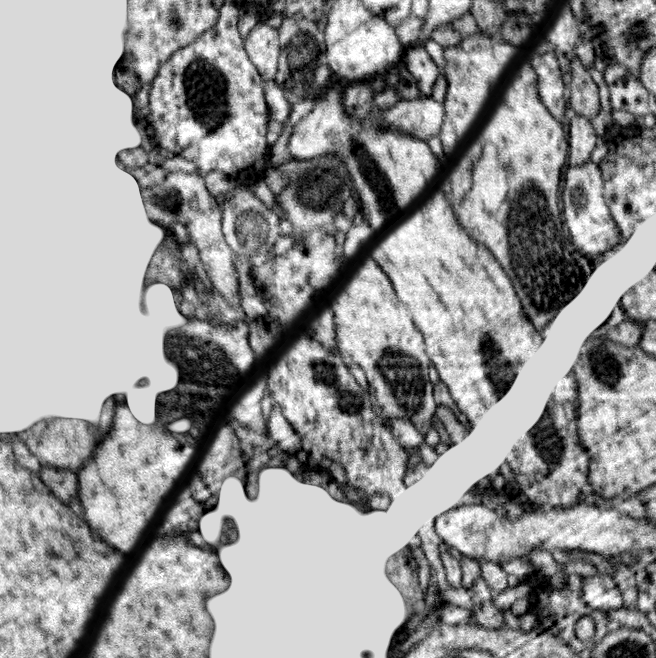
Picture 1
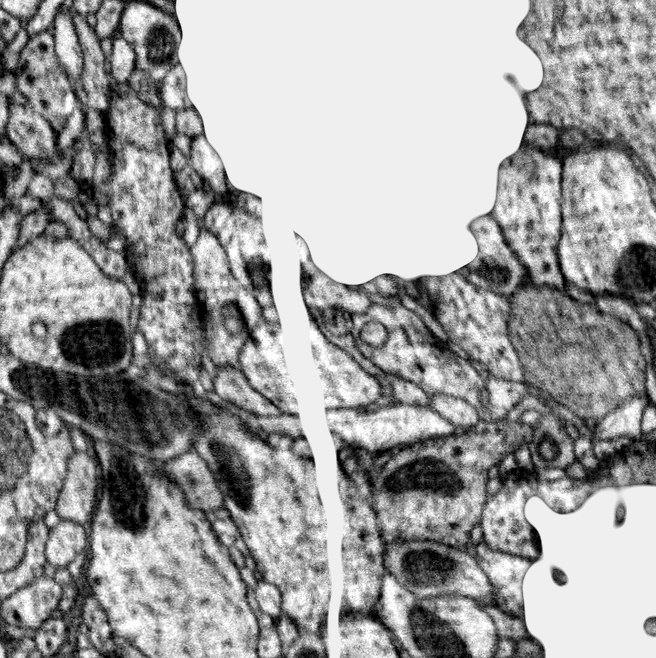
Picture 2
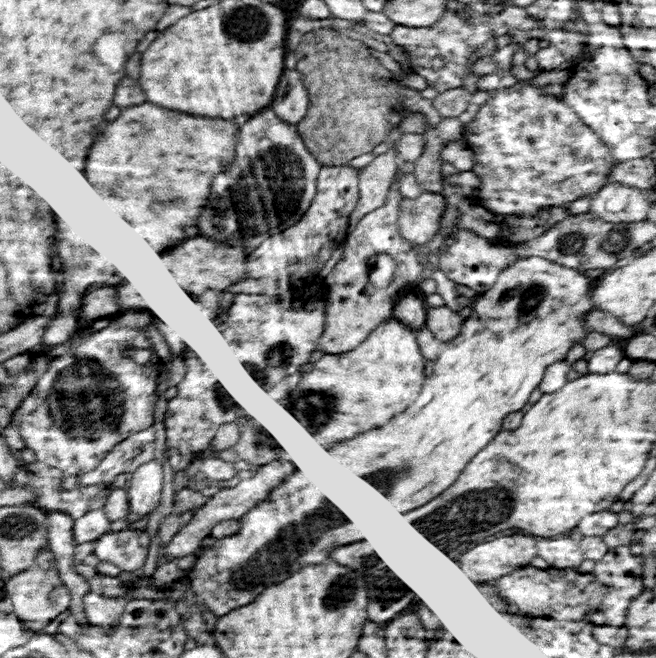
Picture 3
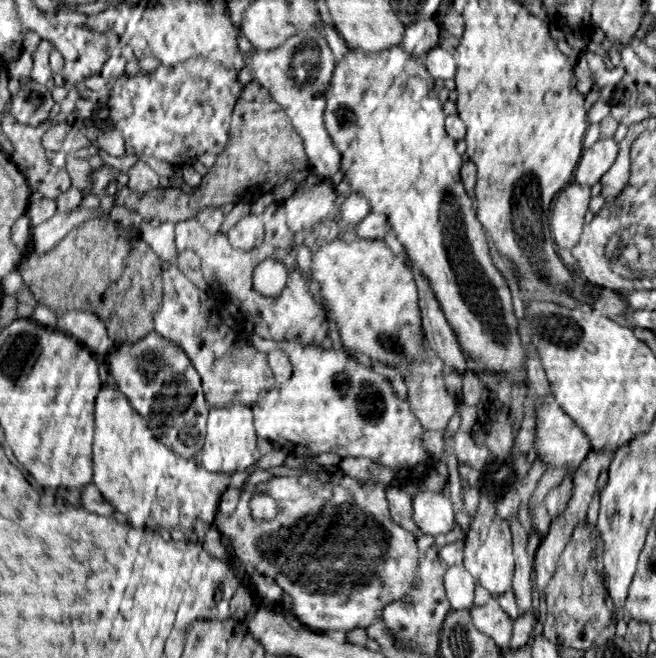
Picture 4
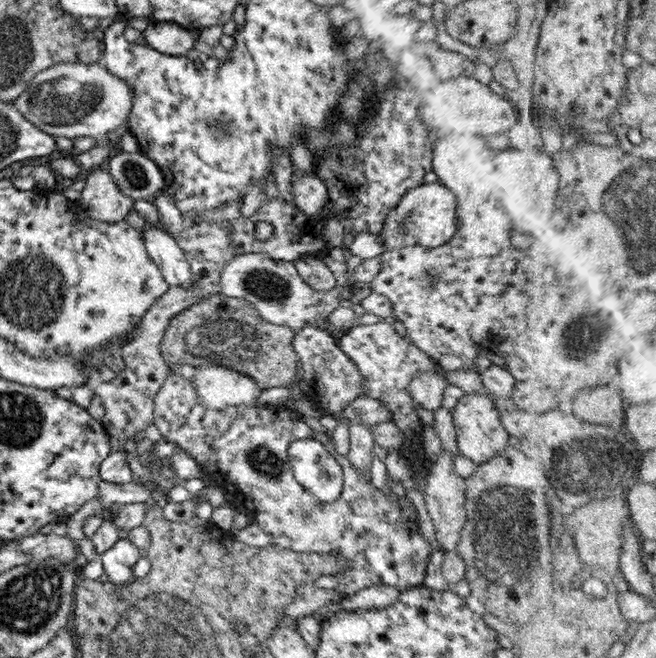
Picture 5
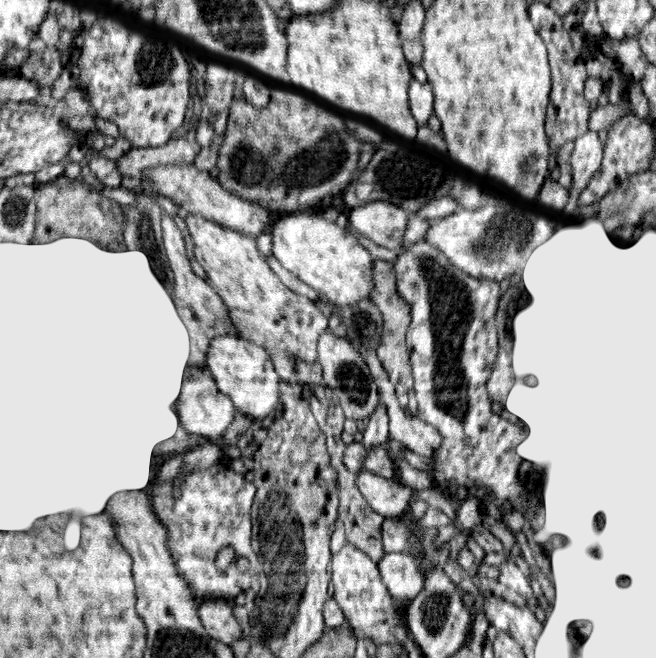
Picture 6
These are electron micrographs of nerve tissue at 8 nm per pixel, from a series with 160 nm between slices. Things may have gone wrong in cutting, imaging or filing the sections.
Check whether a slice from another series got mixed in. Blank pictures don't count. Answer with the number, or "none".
5

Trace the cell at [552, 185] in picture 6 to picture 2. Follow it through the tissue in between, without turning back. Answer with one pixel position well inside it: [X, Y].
[74, 504]

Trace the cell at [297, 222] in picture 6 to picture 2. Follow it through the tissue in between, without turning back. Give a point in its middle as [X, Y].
[276, 367]

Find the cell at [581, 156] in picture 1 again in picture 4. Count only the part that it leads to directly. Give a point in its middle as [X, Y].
[595, 163]

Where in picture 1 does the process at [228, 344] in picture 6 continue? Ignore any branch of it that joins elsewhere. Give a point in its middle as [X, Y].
[217, 456]

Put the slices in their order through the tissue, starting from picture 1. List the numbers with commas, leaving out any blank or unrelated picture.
1, 3, 4, 2, 6

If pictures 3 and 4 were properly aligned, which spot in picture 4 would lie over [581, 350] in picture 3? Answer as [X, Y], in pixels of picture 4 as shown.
[427, 87]

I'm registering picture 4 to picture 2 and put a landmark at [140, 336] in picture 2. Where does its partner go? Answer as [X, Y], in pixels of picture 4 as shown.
[498, 331]

